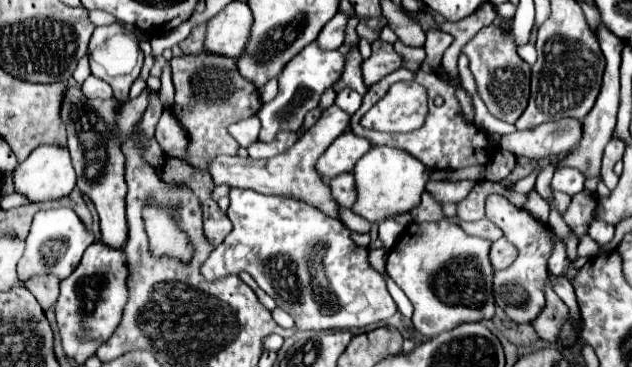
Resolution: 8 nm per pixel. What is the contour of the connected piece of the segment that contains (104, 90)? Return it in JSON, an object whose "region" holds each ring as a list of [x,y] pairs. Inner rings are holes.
{"region":[[[89,77],[83,85],[81,85],[81,89],[83,89],[83,95],[85,97],[113,97],[113,91],[111,91],[111,87],[105,83],[105,81],[101,81],[101,79],[97,79],[97,77]]]}

